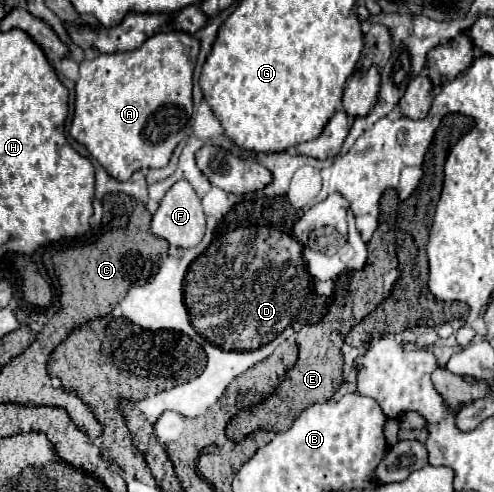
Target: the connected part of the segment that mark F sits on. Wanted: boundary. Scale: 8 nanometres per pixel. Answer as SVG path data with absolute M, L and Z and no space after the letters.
M177 181L163 197L153 215L153 233L181 249L191 249L203 239L205 213L187 181Z

